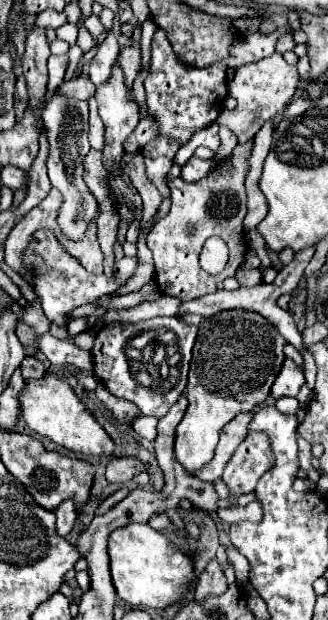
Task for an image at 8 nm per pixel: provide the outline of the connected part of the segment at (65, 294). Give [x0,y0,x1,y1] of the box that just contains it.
[22,230,138,324]

